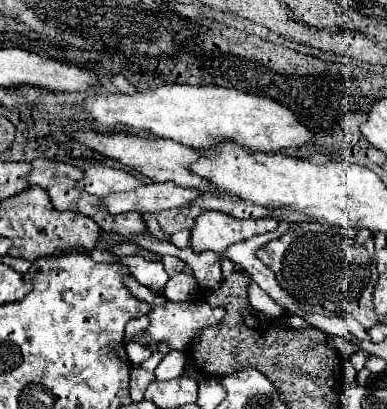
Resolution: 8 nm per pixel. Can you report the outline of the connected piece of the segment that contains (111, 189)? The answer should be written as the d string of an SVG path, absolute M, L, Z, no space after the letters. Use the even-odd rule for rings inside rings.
M94 165L84 171L84 177L80 179L80 183L76 183L76 189L84 189L90 195L102 197L118 191L132 191L138 185L142 183L122 169L114 169L108 165Z

